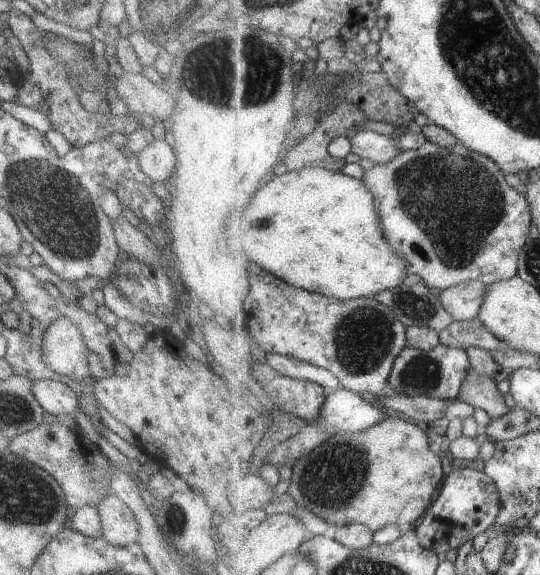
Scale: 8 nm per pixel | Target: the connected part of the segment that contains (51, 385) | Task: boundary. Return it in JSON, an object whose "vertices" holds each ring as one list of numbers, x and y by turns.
{"vertices":[[38,379,33,382,31,391,40,408,48,414,54,416,68,414,74,418,75,411,80,410,77,406,76,395,73,394,69,386,61,382]]}

